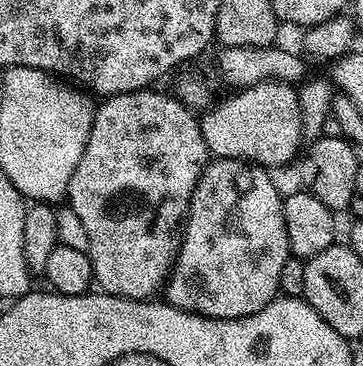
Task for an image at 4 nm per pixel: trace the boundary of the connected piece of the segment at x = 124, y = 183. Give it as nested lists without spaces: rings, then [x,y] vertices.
[[[160,89],[131,91],[110,95],[95,108],[96,116],[90,129],[90,141],[74,177],[70,177],[67,206],[78,213],[90,237],[87,251],[92,262],[92,277],[101,292],[123,299],[148,301],[168,282],[176,258],[188,206],[200,175],[210,162],[208,146],[202,137],[200,120],[185,107],[175,94],[163,95]]]

